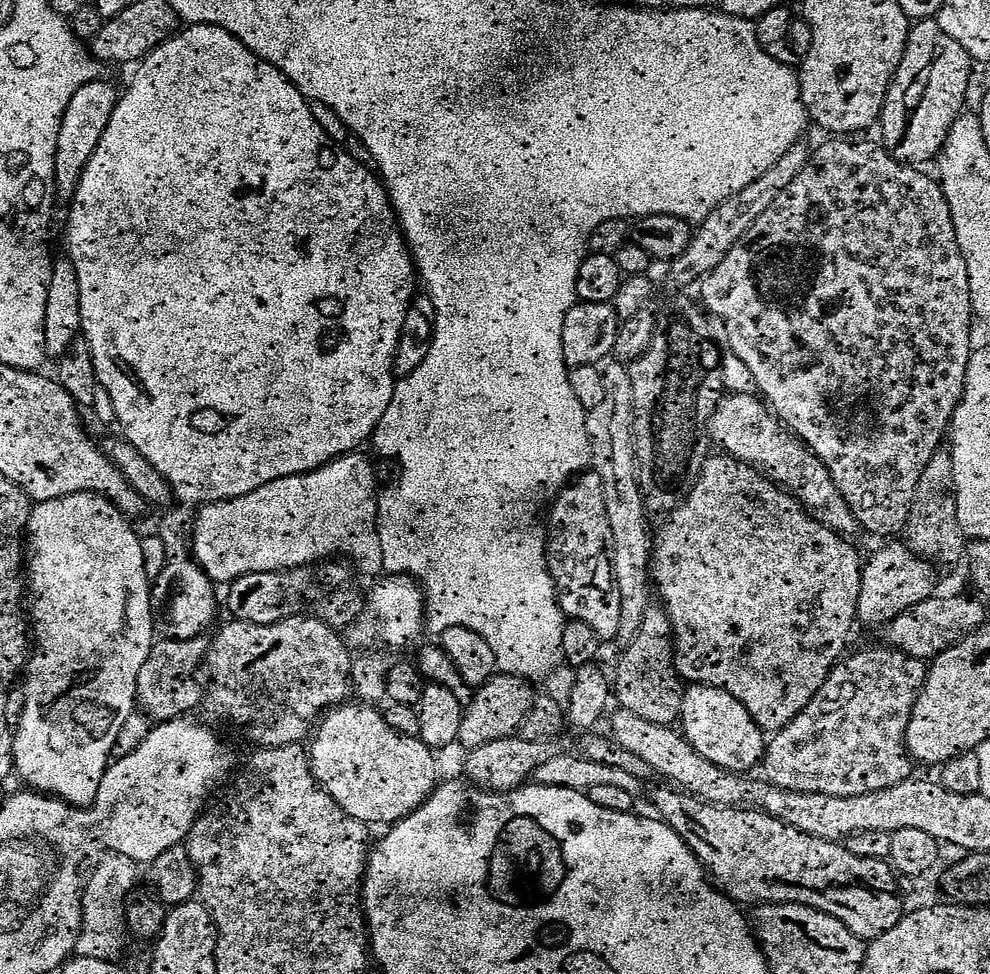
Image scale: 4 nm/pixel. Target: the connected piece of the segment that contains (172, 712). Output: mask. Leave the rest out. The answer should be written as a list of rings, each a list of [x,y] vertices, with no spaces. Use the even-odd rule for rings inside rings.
[[[203,635],[191,636],[189,640],[160,638],[153,643],[136,679],[136,699],[149,721],[159,722],[183,717],[191,713],[188,711],[195,704],[197,707],[201,703],[202,684],[195,680],[195,676],[196,667],[201,667],[205,651],[206,640]]]

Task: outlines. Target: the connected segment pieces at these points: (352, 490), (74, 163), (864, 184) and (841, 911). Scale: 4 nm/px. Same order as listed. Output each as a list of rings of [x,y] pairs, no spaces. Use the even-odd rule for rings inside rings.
[[[353,450],[314,471],[266,482],[233,500],[213,500],[199,505],[190,536],[190,555],[214,582],[230,582],[247,572],[278,572],[299,564],[317,563],[332,554],[350,554],[357,568],[374,576],[383,571],[381,543],[376,528],[378,483],[369,460]]]
[[[88,78],[78,86],[78,90],[74,90],[70,102],[66,102],[62,122],[58,126],[58,142],[54,146],[54,170],[50,181],[54,192],[57,192],[64,202],[71,201],[82,170],[86,162],[90,162],[90,154],[94,154],[98,138],[102,138],[102,130],[106,130],[106,122],[114,110],[117,99],[118,88],[110,81]]]
[[[828,138],[825,144],[820,144],[817,148],[811,149],[808,161],[800,170],[792,182],[786,186],[786,190],[782,190],[774,198],[774,202],[770,202],[770,206],[766,206],[766,210],[762,210],[762,214],[758,214],[758,218],[754,218],[754,222],[742,234],[742,238],[738,238],[738,242],[734,242],[734,246],[730,246],[730,250],[726,250],[726,258],[722,258],[722,262],[718,262],[718,266],[714,266],[714,270],[702,277],[699,281],[700,296],[704,299],[703,307],[709,313],[720,319],[720,324],[724,327],[724,336],[728,339],[726,344],[727,351],[733,352],[742,363],[746,366],[746,370],[750,370],[752,375],[752,383],[755,391],[766,401],[768,407],[779,417],[781,423],[793,433],[797,440],[805,445],[821,460],[829,471],[830,478],[833,479],[834,486],[837,487],[838,494],[842,494],[842,498],[846,500],[846,506],[850,506],[850,510],[854,514],[856,524],[864,527],[868,532],[896,532],[899,533],[903,529],[904,524],[908,521],[910,514],[910,502],[914,498],[914,486],[918,486],[918,477],[921,476],[922,470],[926,466],[926,462],[930,462],[930,458],[936,449],[941,445],[940,438],[945,437],[946,431],[949,429],[952,419],[952,411],[956,409],[956,404],[960,401],[960,396],[964,393],[964,379],[966,378],[966,366],[968,359],[972,357],[974,351],[974,343],[972,344],[972,324],[974,325],[974,313],[972,303],[970,302],[970,282],[966,274],[966,262],[962,258],[962,254],[958,250],[958,242],[956,241],[956,227],[952,221],[952,211],[946,202],[944,192],[941,190],[939,183],[932,188],[932,196],[912,196],[912,167],[911,164],[903,163],[895,160],[888,153],[883,143],[875,142],[871,144],[868,140],[860,140],[855,144],[852,138]],[[871,396],[876,396],[872,400],[872,404],[876,407],[876,436],[867,436],[864,428],[860,424],[856,424],[860,420],[860,411],[864,408],[864,403]]]
[[[664,787],[668,788],[660,788],[652,796],[652,804],[656,807],[655,815],[669,824],[678,838],[682,838],[682,842],[686,842],[686,846],[706,869],[707,875],[729,900],[741,905],[748,904],[747,906],[755,906],[761,902],[805,904],[838,918],[838,922],[842,922],[846,930],[865,942],[886,934],[886,930],[890,930],[890,926],[894,926],[904,915],[902,888],[900,884],[896,885],[897,873],[887,859],[850,854],[843,843],[811,836],[755,808],[722,808],[719,804],[705,804],[675,787]]]

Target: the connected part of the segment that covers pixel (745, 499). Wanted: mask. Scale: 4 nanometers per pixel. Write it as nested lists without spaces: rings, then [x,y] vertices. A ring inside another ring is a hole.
[[[719,455],[705,458],[696,481],[695,476],[691,481],[692,489],[663,517],[665,520],[661,522],[660,529],[657,532],[655,529],[654,543],[650,548],[650,580],[654,585],[655,595],[656,592],[660,595],[659,603],[667,614],[668,621],[672,623],[672,664],[676,668],[676,675],[684,682],[709,684],[726,690],[726,694],[734,694],[734,698],[738,698],[738,702],[746,706],[750,718],[754,718],[761,732],[771,734],[789,724],[804,709],[806,702],[814,698],[814,694],[828,677],[832,665],[837,663],[838,657],[845,651],[844,639],[856,620],[862,556],[860,558],[856,553],[855,546],[848,538],[810,514],[808,508],[792,492],[769,480],[757,467],[732,455]]]

